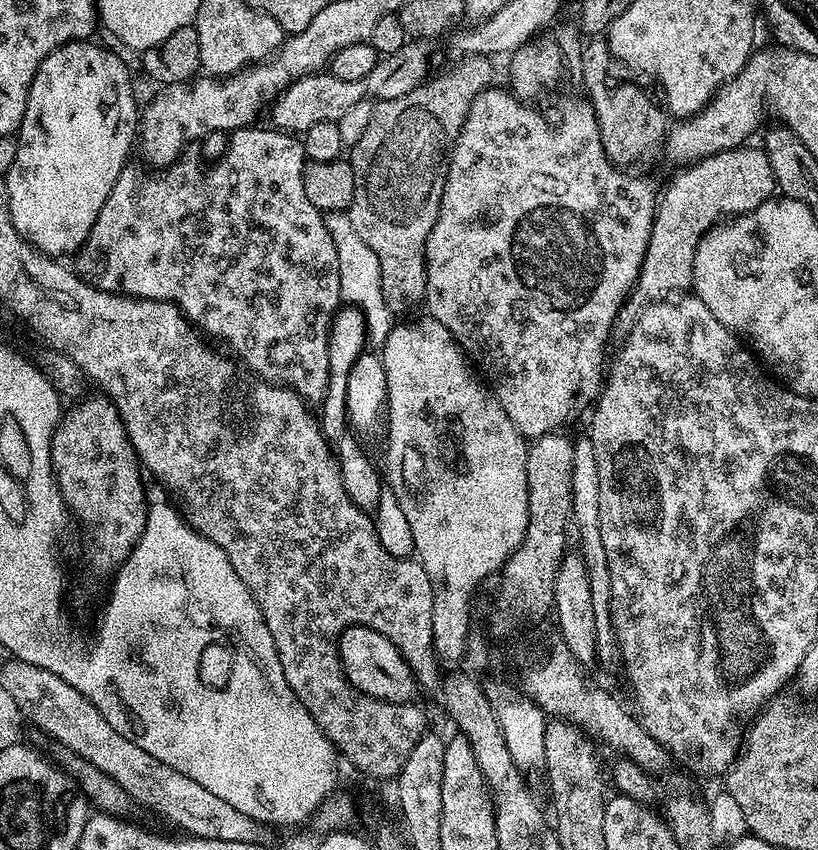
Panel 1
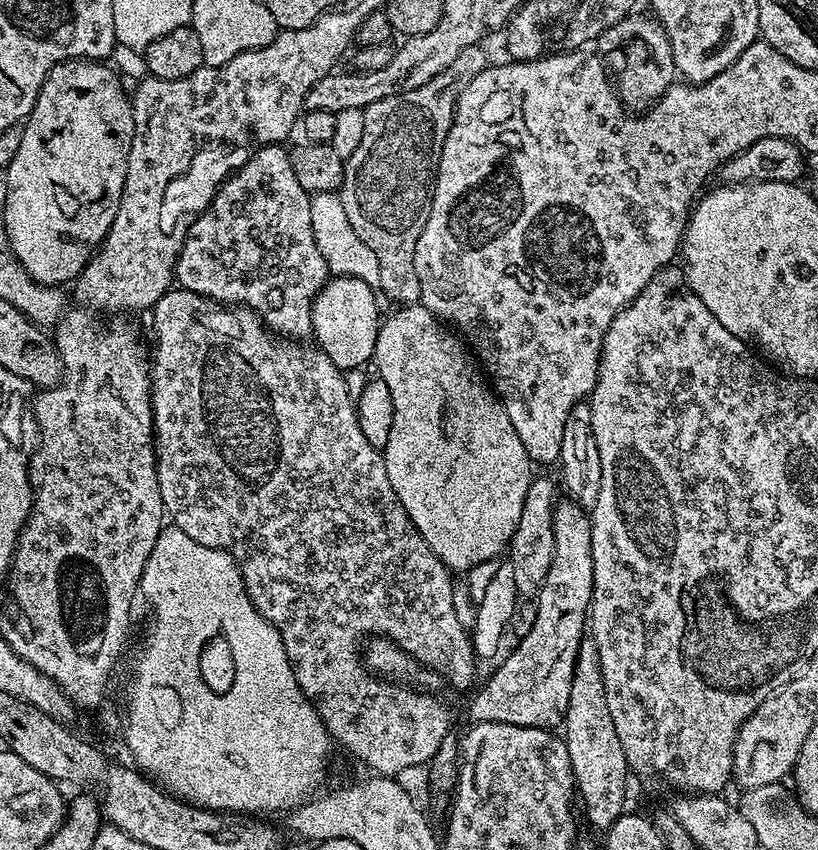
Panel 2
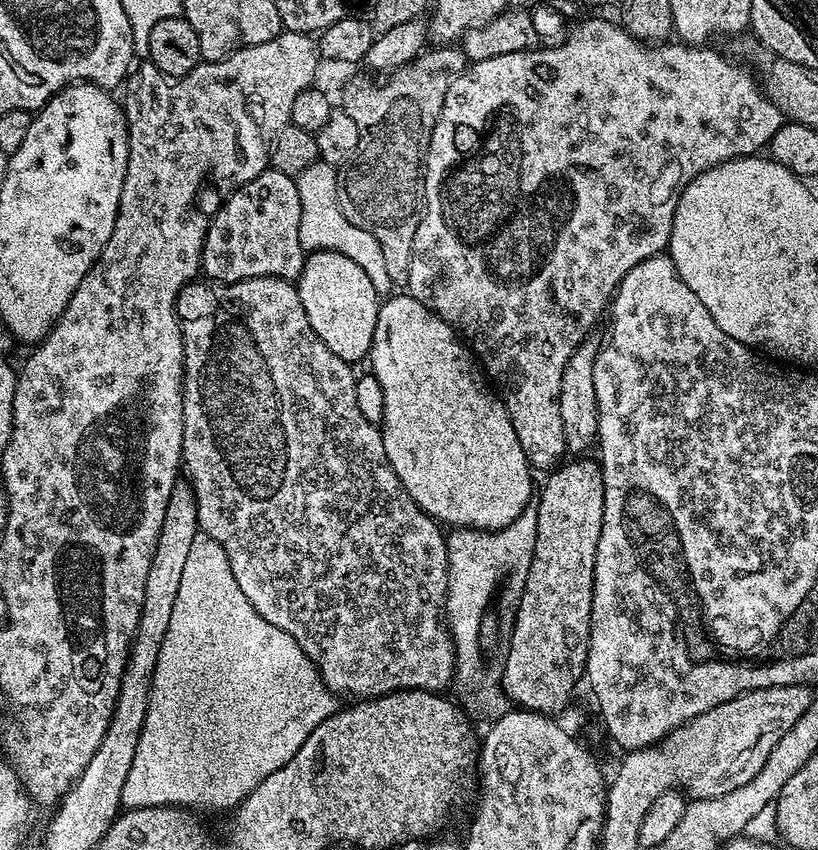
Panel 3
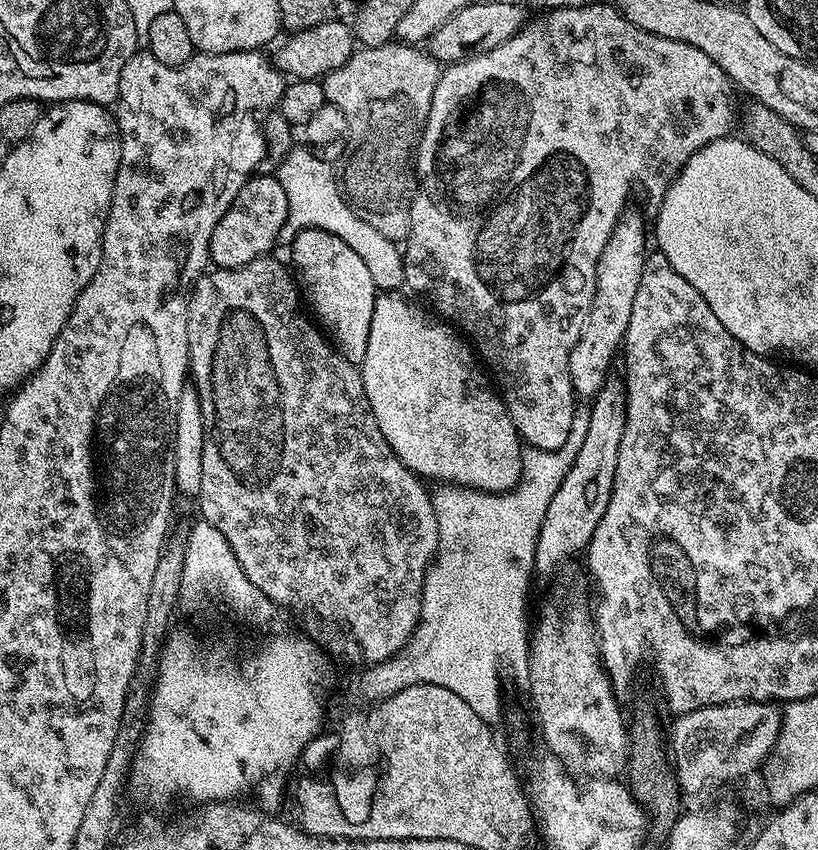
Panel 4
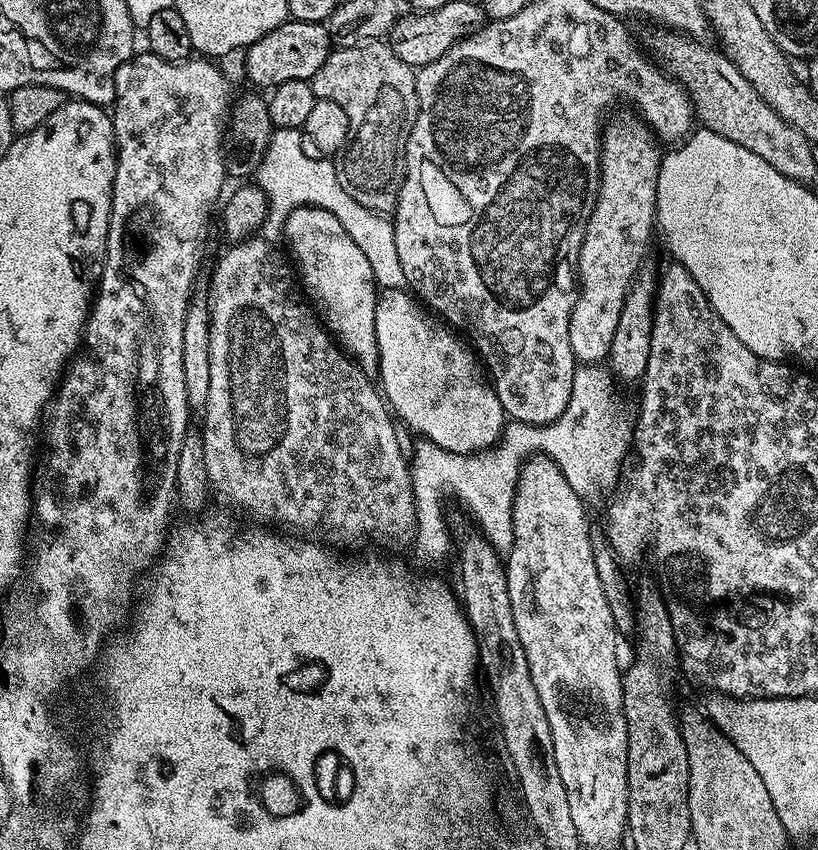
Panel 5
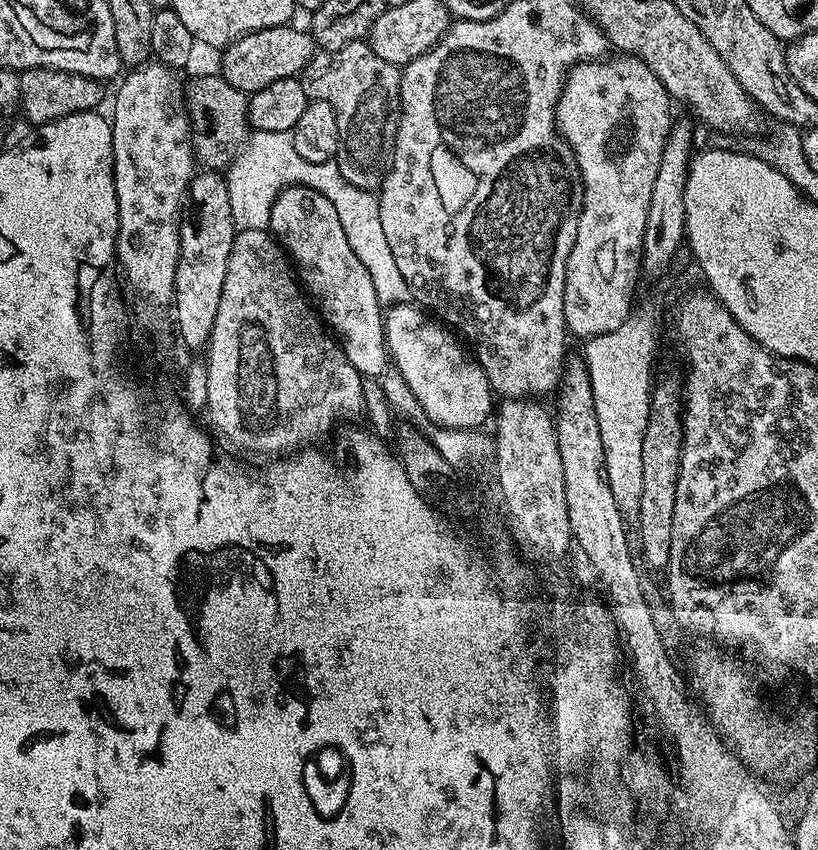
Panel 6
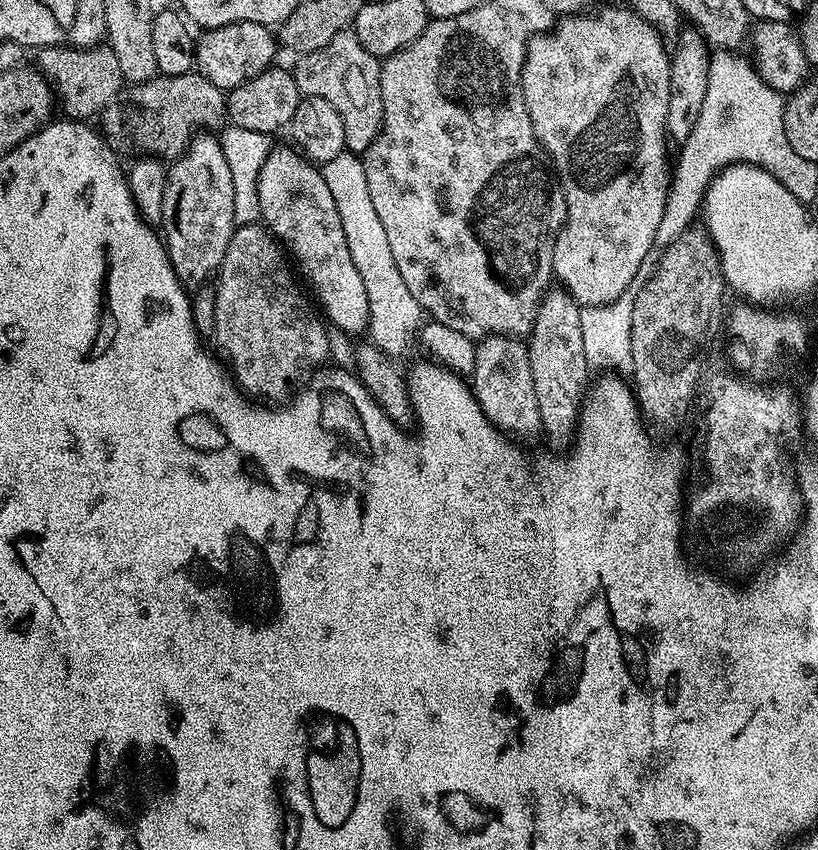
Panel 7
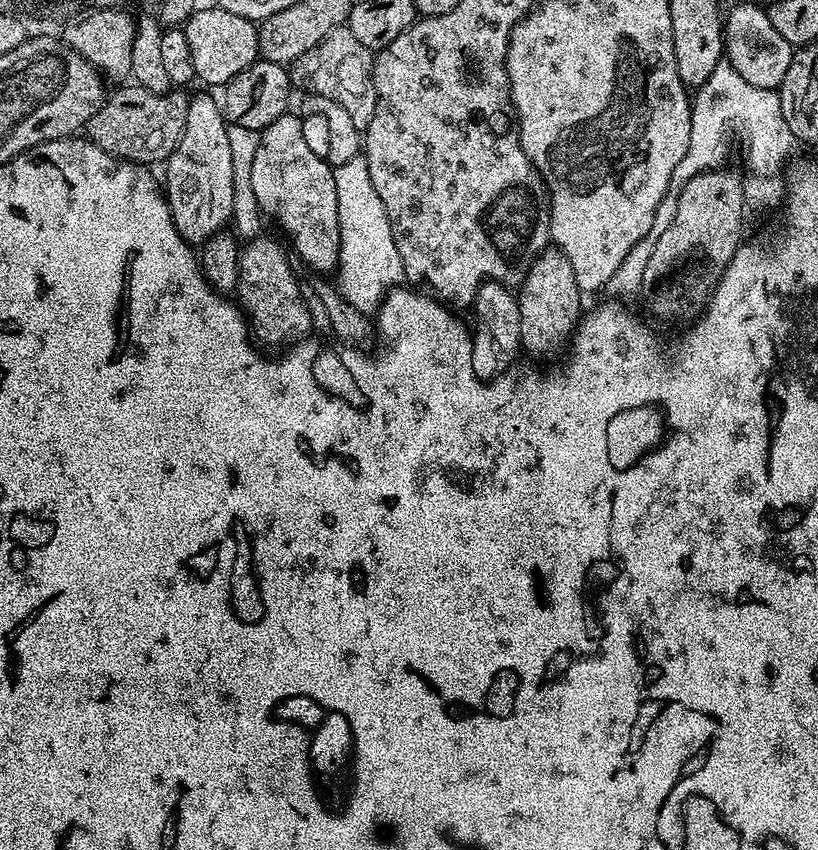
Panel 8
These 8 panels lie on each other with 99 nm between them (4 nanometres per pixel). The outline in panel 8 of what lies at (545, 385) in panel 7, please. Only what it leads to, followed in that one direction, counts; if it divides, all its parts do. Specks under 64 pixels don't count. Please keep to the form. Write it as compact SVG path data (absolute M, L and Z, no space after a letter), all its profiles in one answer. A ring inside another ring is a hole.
M549 246L541 252L530 266L523 284L519 285L518 299L522 322L520 343L525 353L533 352L536 356L548 356L571 341L572 333L576 331L576 326L582 319L582 293L574 278L570 261L559 248Z

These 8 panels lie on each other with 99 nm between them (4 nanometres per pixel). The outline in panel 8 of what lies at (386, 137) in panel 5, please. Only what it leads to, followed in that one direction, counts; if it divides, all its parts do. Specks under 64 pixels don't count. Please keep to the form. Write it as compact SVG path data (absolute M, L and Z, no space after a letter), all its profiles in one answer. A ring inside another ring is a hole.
M347 26L336 28L332 33L325 36L325 40L314 46L313 49L307 50L297 60L290 64L290 79L297 89L301 88L301 93L330 98L330 102L338 102L346 114L350 114L350 119L354 121L354 126L358 129L368 127L370 118L374 118L376 109L376 91L374 90L374 78L372 77L373 53L354 34L350 34Z

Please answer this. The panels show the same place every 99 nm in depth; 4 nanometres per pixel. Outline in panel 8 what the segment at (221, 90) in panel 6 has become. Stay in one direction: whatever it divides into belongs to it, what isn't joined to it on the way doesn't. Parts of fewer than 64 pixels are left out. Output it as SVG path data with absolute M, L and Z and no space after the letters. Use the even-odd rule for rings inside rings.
M128 86L117 87L120 89L113 96L111 93L104 105L88 119L87 139L119 160L131 160L133 164L152 166L155 160L167 161L182 138L189 97L183 96L180 90L162 94L139 86L124 87Z

